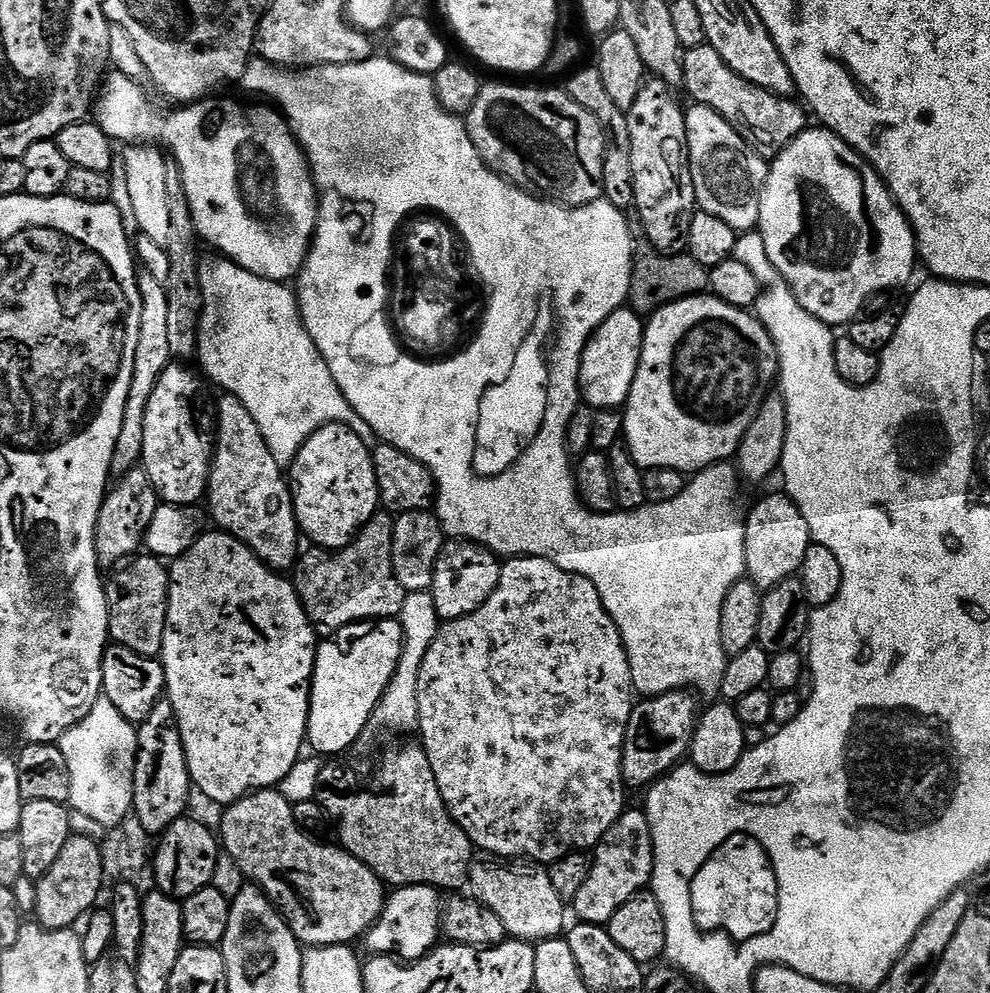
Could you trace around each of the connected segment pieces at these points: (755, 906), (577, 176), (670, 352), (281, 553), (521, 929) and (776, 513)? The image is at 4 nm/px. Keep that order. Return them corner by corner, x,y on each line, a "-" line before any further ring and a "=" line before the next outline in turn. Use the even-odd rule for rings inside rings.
732,840
696,880
696,920
704,928
728,928
736,936
752,936
752,932
764,932
776,916
776,884
760,884
748,868
748,856
752,856
752,840
-
764,896
764,900
760,900
=
485,83
478,94
478,102
474,102
474,110
468,112
466,123
468,137
474,142
484,163
514,187
569,208
577,208
603,197
606,129
590,110
578,106
578,102
574,102
563,87
519,88
516,84
=
711,294
687,296
651,313
647,317
644,329
644,342
641,346
641,360
637,368
637,376
634,378
628,401
622,408
624,414
623,439
628,445
629,454
636,459
641,469
669,468
685,474
703,472
706,468
720,466
731,461
740,451
744,431
748,428
749,412
753,407
752,395
755,394
756,387
760,384
759,378
756,377
756,364
764,364
767,360
771,361
775,355
776,348
772,344
772,336
764,329
755,315
751,311
730,306
719,300
717,296
=
227,394
215,401
216,431
214,433
214,455
212,468
208,471
208,491
206,508
217,529
227,532
235,540
241,540
263,564
273,570
291,569
301,555
300,540
302,533
296,521
296,507
292,505
292,489
286,479
285,469
274,462
274,454
270,454
270,446
266,446
266,438
262,438
262,430
258,430
258,422
250,418
250,410
238,402
238,398
=
476,858
468,871
468,884
476,891
473,892
475,899
502,918
509,937
539,942
557,939
565,931
566,902
554,891
548,868
539,863
517,862
512,858
=
786,494
780,496
764,496
747,513
744,522
744,549
746,550
747,579
754,582
761,590
778,586
783,580
793,579
799,573
802,562
806,558
806,550
814,543
810,530
806,526
806,518
802,518
802,510

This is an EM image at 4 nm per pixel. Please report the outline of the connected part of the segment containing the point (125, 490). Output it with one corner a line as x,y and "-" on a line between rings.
142,466
132,468
109,487
96,523
96,563
101,569
115,569
141,551
144,535
148,532
150,522
154,522
154,514
161,503

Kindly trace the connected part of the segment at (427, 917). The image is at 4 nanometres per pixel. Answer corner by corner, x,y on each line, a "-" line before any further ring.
405,884
387,893
384,909
369,932
364,933
362,945
372,956
390,956
401,962
415,962
428,955
441,939
440,913
442,896
429,884

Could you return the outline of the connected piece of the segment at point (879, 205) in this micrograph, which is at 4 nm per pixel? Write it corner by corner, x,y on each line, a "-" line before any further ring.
809,126
798,133
786,147
780,149
771,161
768,169
768,177
764,183
764,189
760,192
760,223
758,231
762,242
766,242
766,254
770,262
782,274
785,284
792,289
792,293
798,298
798,302
814,318
829,326
847,326
861,315
860,307
867,296
875,292
884,292
887,288
896,288
904,284
912,276
912,271
918,268
918,253
916,250
916,235
911,222
906,214
896,205
896,199
888,191
888,186
880,175
863,160
853,148
838,134
834,134
829,128
823,126

